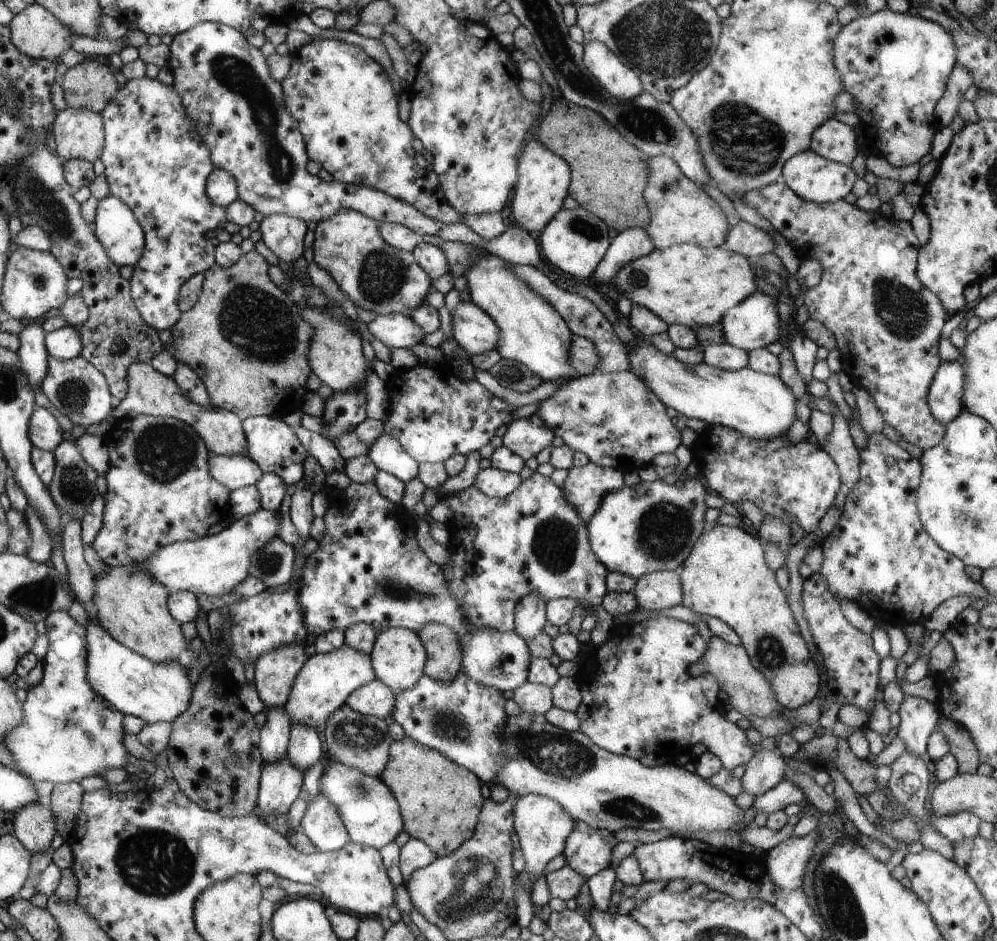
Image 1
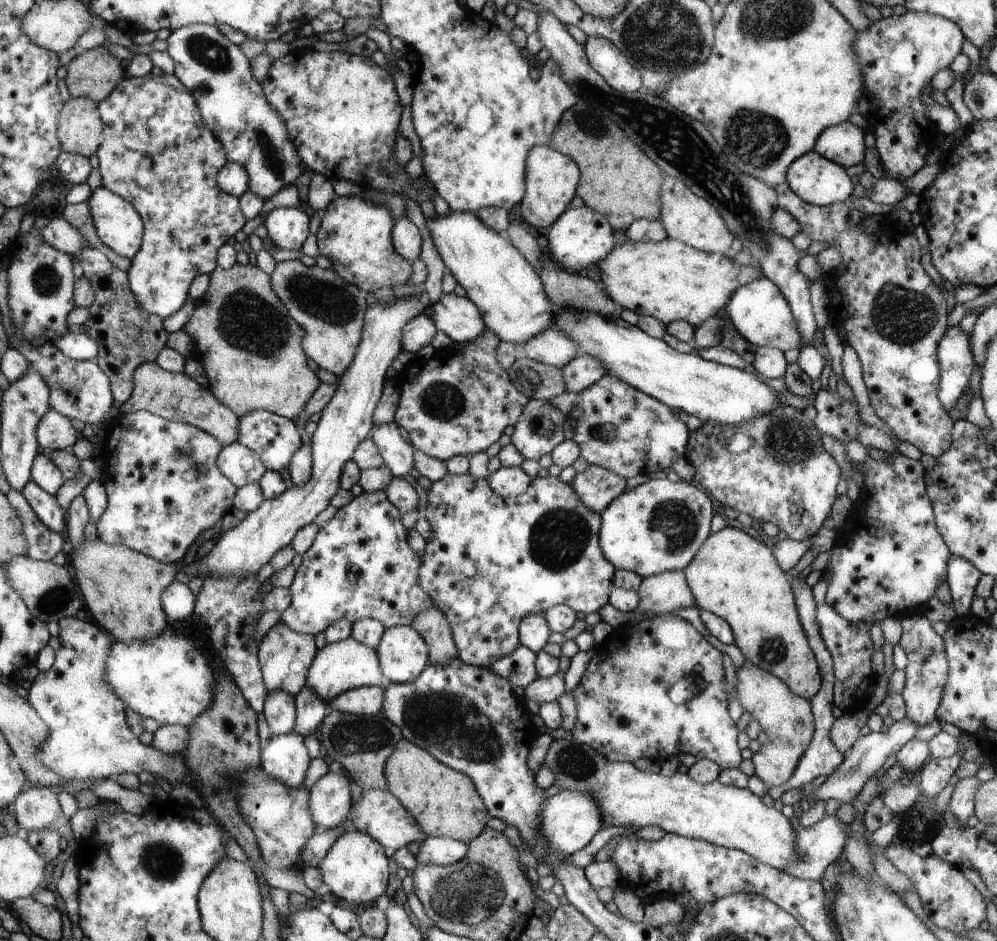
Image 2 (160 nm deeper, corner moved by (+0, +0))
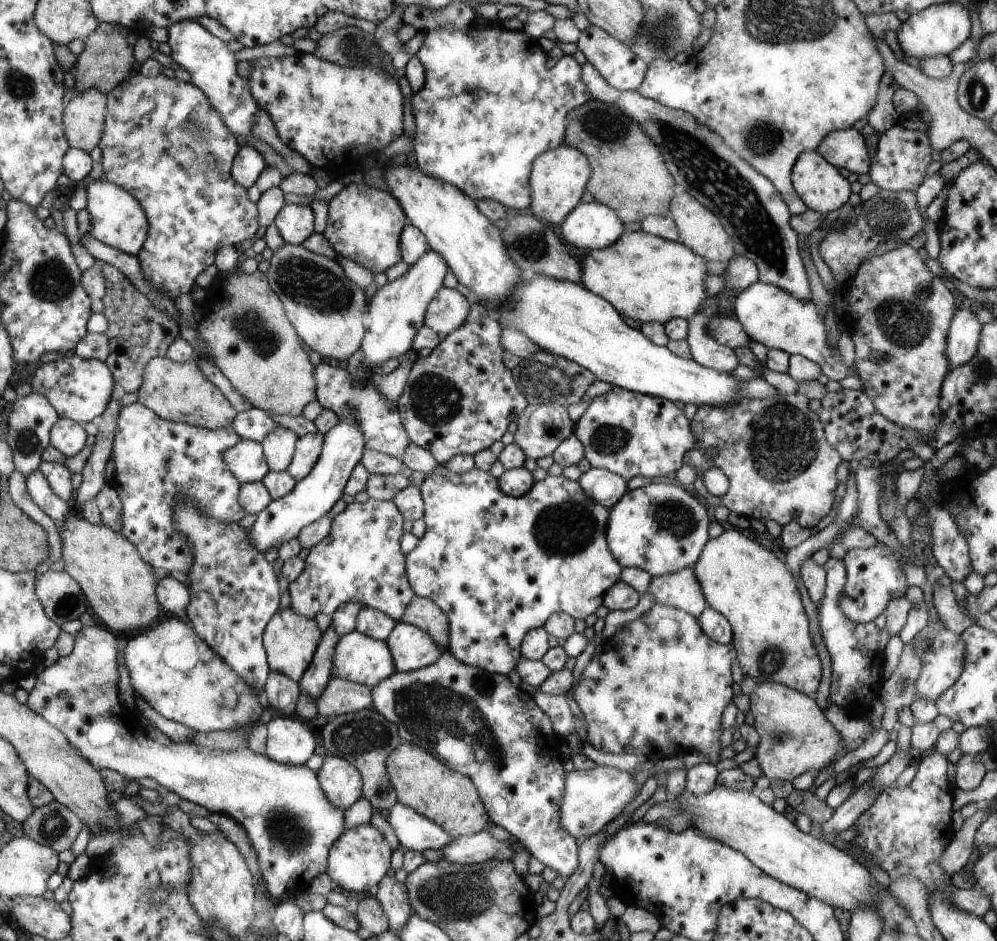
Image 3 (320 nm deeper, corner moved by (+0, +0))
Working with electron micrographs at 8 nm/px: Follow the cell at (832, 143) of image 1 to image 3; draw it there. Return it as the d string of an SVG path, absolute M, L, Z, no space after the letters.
M852 127L836 130L818 144L817 152L835 168L844 168L850 174L866 174L871 166L871 158L865 139L865 135Z

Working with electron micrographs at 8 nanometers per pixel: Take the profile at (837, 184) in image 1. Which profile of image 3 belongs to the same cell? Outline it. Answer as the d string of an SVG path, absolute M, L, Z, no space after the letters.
M807 151L796 160L791 171L791 182L798 197L809 210L814 210L827 216L834 210L839 210L849 201L851 184L840 174L838 168L829 164L817 151Z

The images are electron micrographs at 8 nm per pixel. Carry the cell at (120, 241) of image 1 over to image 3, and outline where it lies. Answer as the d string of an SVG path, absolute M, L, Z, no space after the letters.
M104 178L90 180L83 185L87 195L85 210L92 220L89 234L92 234L92 237L99 242L116 248L120 252L133 256L139 255L140 250L143 250L149 226L140 202L126 189Z

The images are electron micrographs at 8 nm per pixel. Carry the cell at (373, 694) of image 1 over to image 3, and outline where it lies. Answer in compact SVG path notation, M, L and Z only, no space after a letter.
M331 677L324 691L315 701L316 710L324 718L331 719L347 713L371 709L374 700L370 687L356 682Z

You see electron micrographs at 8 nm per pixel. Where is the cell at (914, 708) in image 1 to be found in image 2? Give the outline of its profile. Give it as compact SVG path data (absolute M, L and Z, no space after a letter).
M923 612L903 617L901 627L903 633L899 645L909 658L909 663L905 668L906 681L901 695L907 708L907 715L921 727L937 718L936 711L949 677L945 640L932 629L930 621Z

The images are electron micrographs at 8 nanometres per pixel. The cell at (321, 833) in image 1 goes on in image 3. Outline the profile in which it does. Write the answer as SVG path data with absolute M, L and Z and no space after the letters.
M326 755L322 768L318 770L318 780L336 808L345 811L363 797L362 774L343 757Z

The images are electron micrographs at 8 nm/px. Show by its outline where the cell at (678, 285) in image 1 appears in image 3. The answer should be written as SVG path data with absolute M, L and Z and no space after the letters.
M638 230L626 232L619 243L592 251L582 260L582 286L610 301L623 316L664 325L674 318L690 320L708 302L706 278L710 263L694 249Z

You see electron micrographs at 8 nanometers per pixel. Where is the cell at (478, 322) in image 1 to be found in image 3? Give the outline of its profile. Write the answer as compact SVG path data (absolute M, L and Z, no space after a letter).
M442 287L427 310L424 325L436 334L450 335L471 316L472 304L458 289Z

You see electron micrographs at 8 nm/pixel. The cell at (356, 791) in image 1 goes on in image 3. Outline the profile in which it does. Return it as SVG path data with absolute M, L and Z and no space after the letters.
M394 804L383 814L405 851L442 850L455 840L442 825L435 824L407 805Z

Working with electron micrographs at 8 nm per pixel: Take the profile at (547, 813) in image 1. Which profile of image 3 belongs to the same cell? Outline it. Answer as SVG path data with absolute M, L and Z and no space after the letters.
M597 765L594 770L578 771L574 769L568 772L566 795L560 808L562 815L559 817L564 832L570 833L572 837L579 840L598 833L614 821L640 791L640 786L636 784L634 776L626 770Z

